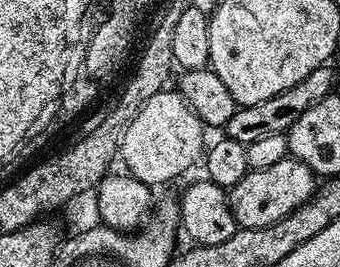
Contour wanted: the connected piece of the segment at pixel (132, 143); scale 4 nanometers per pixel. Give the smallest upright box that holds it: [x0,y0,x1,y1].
[119,92,207,187]

